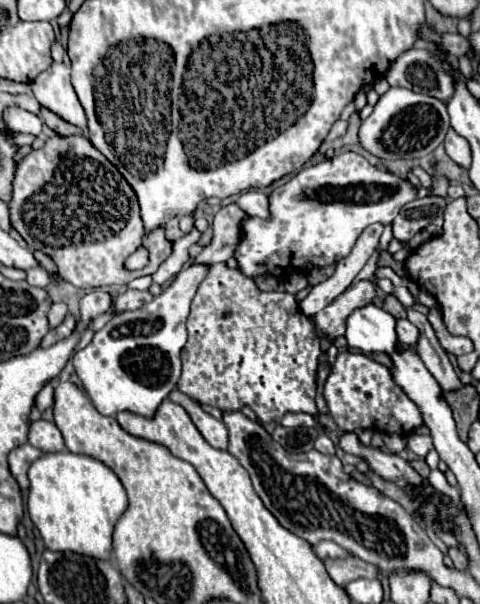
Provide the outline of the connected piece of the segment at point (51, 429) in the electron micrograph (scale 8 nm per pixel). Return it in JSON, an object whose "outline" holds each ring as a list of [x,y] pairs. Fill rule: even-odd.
{"outline":[[[45,419],[31,421],[27,441],[29,441],[29,445],[35,445],[43,453],[65,451],[65,443],[63,443],[63,437],[61,437],[57,425],[51,421],[45,421]]]}

